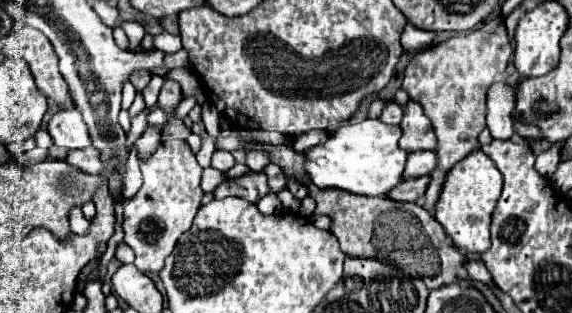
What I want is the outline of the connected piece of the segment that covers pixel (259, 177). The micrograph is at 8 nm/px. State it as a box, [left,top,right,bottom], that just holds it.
[214,172,268,202]

